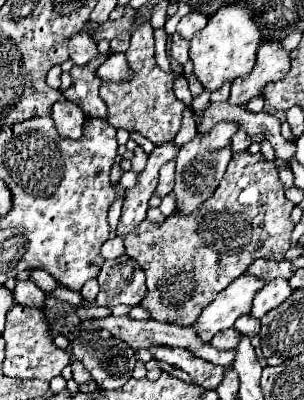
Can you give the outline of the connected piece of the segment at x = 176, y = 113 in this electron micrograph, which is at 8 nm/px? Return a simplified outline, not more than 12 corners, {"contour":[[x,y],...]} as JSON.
{"contour":[[140,23],[128,81],[100,85],[114,128],[154,145],[180,129],[174,71],[154,59],[154,29]]}

